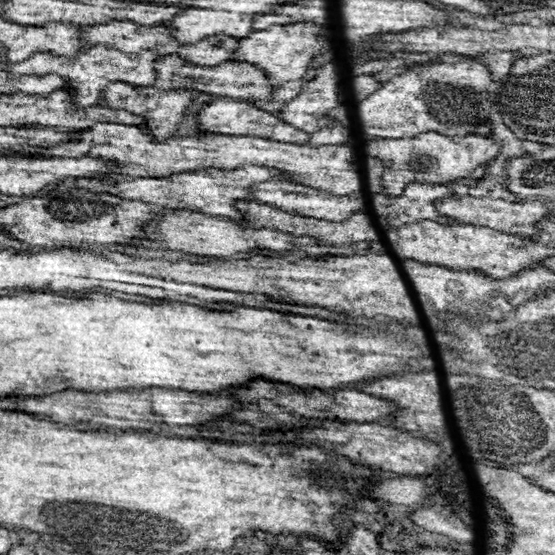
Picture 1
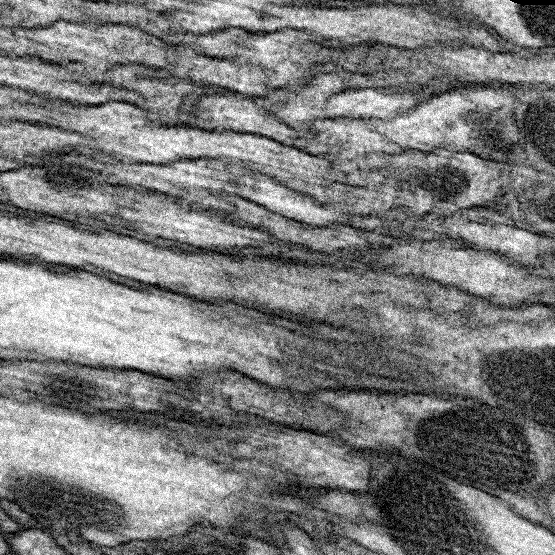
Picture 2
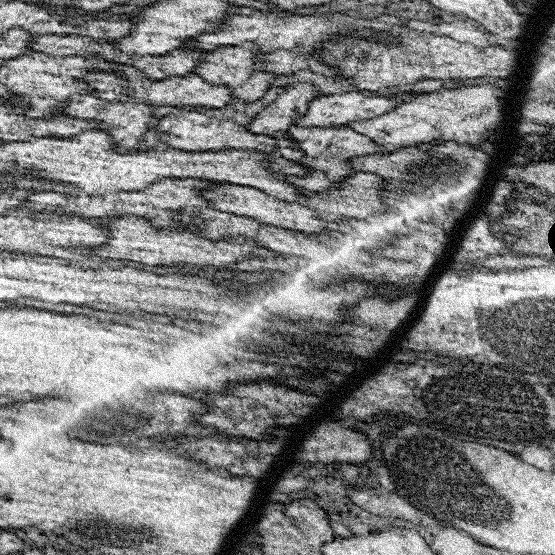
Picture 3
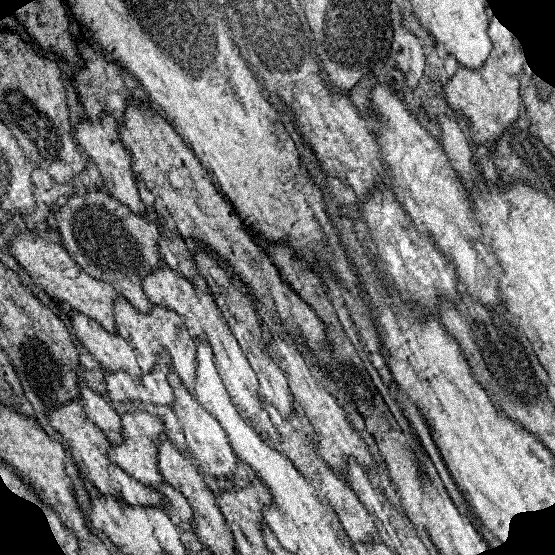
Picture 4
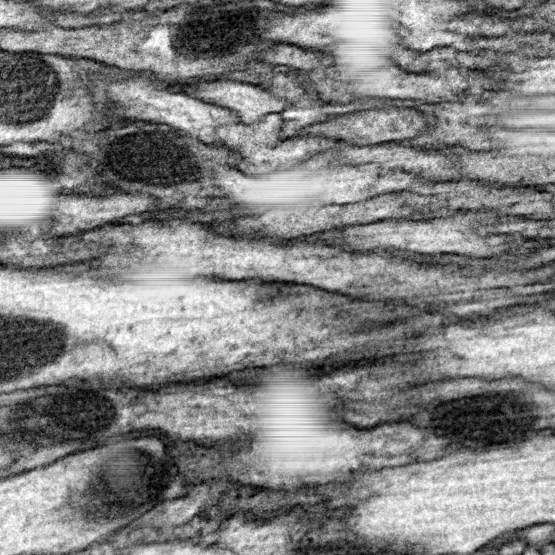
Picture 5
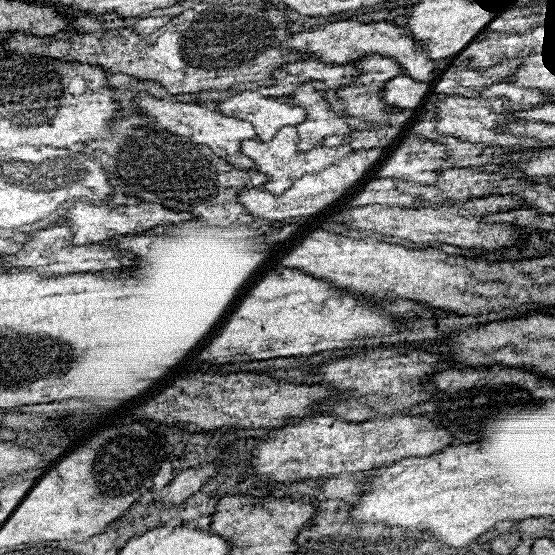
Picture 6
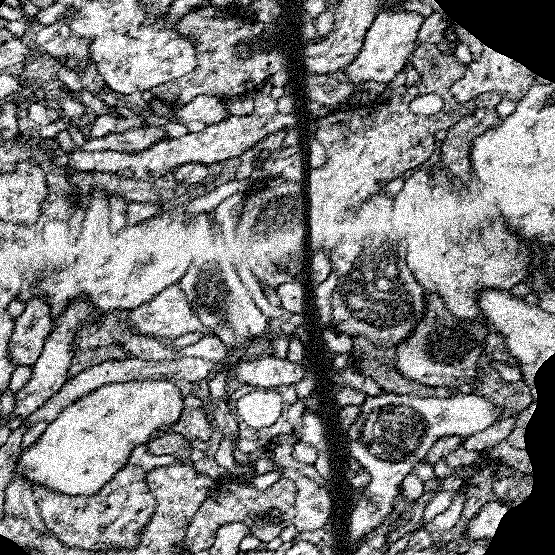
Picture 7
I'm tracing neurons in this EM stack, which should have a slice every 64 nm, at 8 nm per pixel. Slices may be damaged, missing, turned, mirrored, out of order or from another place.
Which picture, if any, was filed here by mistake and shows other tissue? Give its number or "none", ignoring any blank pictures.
7

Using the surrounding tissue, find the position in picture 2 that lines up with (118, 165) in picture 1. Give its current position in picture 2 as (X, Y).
(124, 145)

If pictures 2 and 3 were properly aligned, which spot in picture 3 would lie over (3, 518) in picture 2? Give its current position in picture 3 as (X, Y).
(53, 554)

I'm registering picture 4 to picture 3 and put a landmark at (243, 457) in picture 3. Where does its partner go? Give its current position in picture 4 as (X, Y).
(452, 231)

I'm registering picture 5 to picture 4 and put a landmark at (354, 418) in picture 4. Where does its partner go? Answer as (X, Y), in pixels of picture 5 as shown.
(435, 258)

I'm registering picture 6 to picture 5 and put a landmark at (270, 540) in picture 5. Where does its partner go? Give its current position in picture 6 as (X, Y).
(259, 529)

